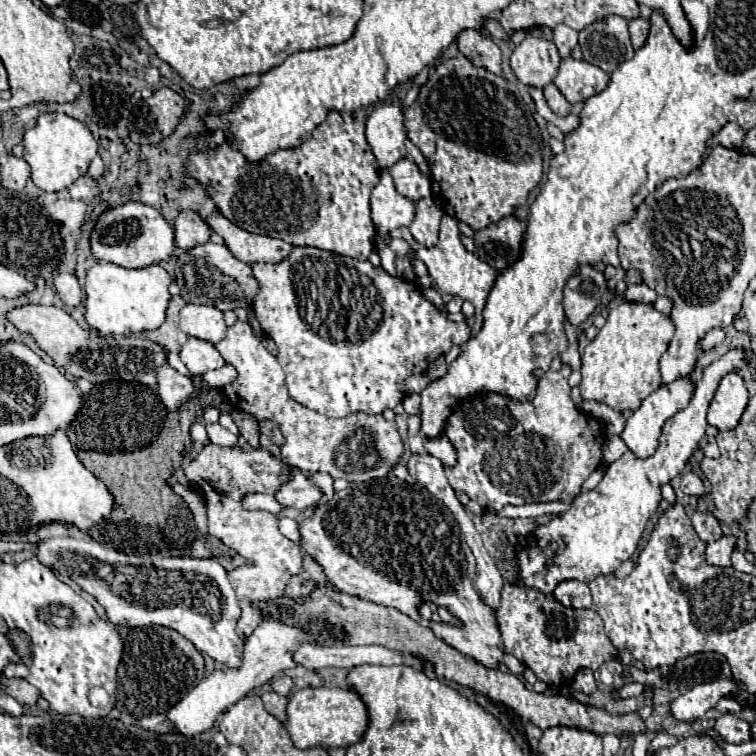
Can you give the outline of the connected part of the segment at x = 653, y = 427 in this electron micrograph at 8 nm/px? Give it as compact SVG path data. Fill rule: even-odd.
M684 375L684 377L678 377L676 381L668 383L668 385L660 385L654 393L650 393L638 411L634 411L634 415L626 421L626 427L622 431L622 439L624 443L628 445L630 451L634 451L636 455L642 455L642 459L650 457L654 453L654 447L658 447L658 435L662 431L662 425L666 423L668 417L676 415L680 409L684 409L690 399L692 399L692 393L694 393L694 383L690 379L690 375Z

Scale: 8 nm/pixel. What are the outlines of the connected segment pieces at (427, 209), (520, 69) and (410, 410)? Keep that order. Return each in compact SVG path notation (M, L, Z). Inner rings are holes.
M430 197L420 199L416 203L414 221L408 225L414 239L426 247L434 247L434 243L438 243L438 227L442 215L442 209L438 209Z
M526 31L526 39L514 49L510 67L520 83L530 87L546 87L558 75L560 55L552 41L534 37Z
M410 393L410 395L406 395L406 397L404 397L404 401L402 401L402 405L404 405L404 409L406 409L406 413L408 413L408 415L418 415L420 395L418 395L418 393Z

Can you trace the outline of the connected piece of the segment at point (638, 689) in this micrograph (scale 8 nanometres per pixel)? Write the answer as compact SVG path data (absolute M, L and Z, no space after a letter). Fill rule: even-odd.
M626 683L622 689L614 691L616 697L638 697L640 693L644 693L644 685L642 683Z

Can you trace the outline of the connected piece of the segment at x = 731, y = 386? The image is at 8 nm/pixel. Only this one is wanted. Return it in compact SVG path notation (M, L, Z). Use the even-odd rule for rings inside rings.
M738 373L722 377L708 409L708 423L720 431L734 429L748 405L748 391Z

